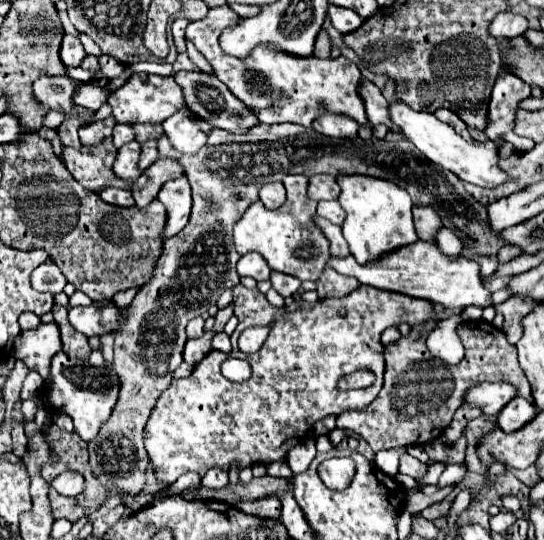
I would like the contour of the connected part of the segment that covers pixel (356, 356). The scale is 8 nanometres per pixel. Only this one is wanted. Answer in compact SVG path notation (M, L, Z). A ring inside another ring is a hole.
M239 283L233 287L233 311L235 317L239 317L239 325L231 335L233 351L225 355L213 349L199 365L195 365L193 375L189 375L187 379L173 379L169 389L163 391L161 399L157 401L157 407L153 409L147 421L145 449L149 451L159 481L173 483L179 475L189 471L205 475L211 467L221 467L223 471L229 471L231 463L239 463L239 467L245 469L255 463L271 465L275 461L285 461L289 449L297 445L319 419L327 415L341 415L349 409L365 409L377 397L383 385L385 371L383 345L379 341L383 329L397 327L399 323L419 325L423 321L437 319L429 301L411 299L407 295L381 291L369 285L361 285L345 299L321 299L313 309L287 311L285 307L273 307L257 289L247 289ZM341 307L347 309L345 317L339 315ZM253 325L267 325L271 327L271 333L257 353L245 355L239 351L237 339L243 329ZM229 357L243 359L251 365L251 377L247 381L233 383L227 377L223 377L221 363ZM359 369L375 373L375 383L359 391L341 391L337 387L337 381Z

